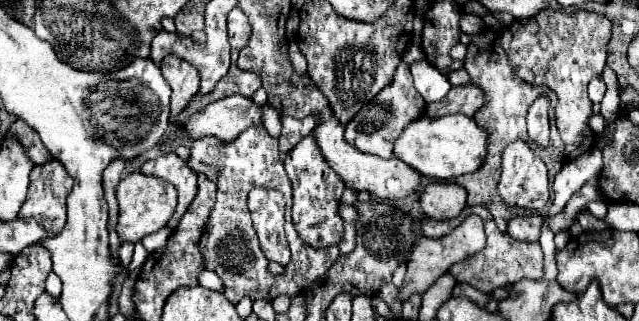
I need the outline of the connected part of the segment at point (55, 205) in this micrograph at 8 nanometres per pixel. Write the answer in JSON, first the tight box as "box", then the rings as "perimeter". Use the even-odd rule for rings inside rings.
{"box":[19,159,73,235],"perimeter":[[[51,159],[45,165],[35,165],[31,171],[31,185],[29,185],[27,201],[23,203],[19,211],[19,219],[23,221],[35,219],[51,235],[61,233],[61,229],[67,223],[67,197],[71,189],[73,189],[73,179],[69,177],[65,167],[57,159]]]}

